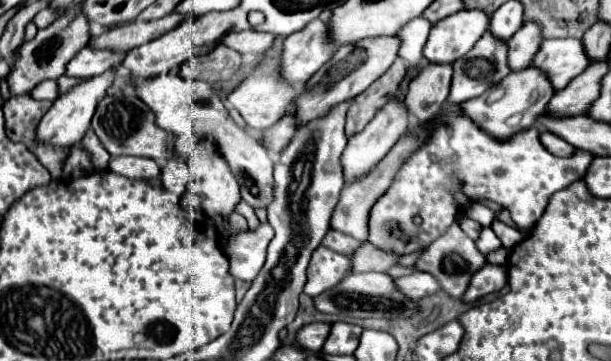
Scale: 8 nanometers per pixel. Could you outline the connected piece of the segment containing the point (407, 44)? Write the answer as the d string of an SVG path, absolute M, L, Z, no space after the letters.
M416 17L396 33L396 37L400 39L398 55L410 63L411 69L416 69L418 65L425 62L422 47L428 39L430 27L432 27L430 21L426 21L424 17Z

